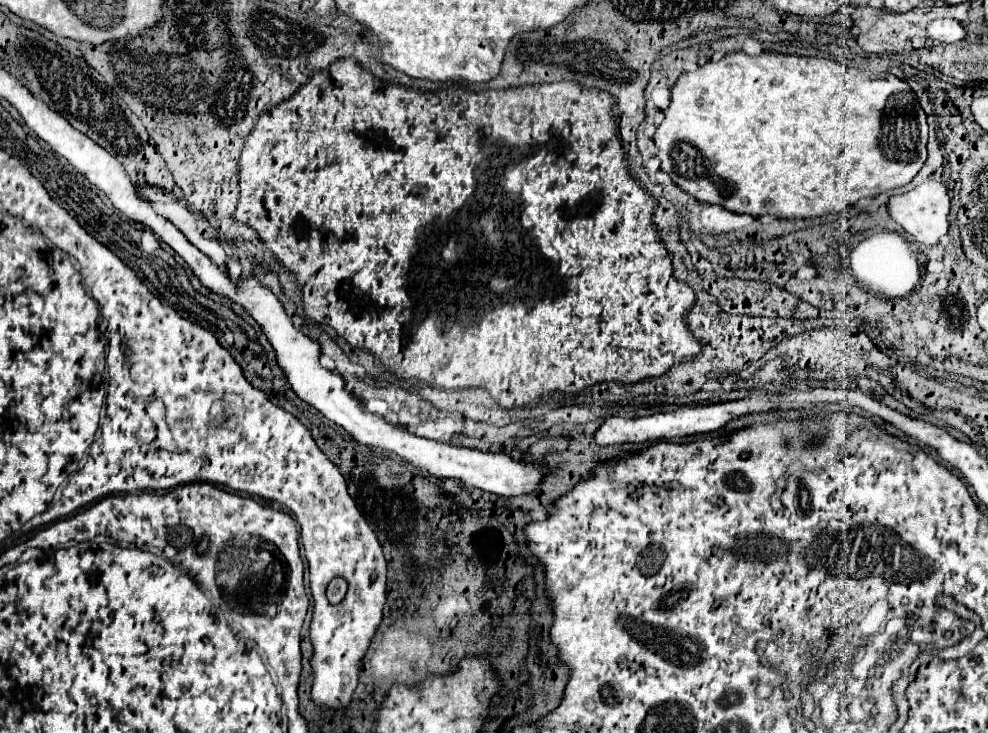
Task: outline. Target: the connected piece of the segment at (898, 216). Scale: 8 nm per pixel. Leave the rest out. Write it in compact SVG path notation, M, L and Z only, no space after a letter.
M928 180L928 182L920 184L920 186L916 186L914 190L910 190L910 192L892 196L888 200L888 212L920 244L934 246L948 234L948 226L950 226L950 222L948 222L950 198L948 198L948 192L946 192L942 182Z

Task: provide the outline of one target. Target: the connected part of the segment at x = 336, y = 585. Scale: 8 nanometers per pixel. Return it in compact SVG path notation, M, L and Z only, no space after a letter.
M334 578L334 580L328 584L328 592L326 592L328 602L330 602L330 604L338 604L338 602L346 596L346 588L348 588L348 584L346 584L342 578Z

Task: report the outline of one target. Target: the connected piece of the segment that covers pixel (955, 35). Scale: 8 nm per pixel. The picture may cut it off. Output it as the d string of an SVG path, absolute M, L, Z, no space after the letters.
M936 18L928 22L926 32L932 40L938 40L938 42L960 42L964 38L962 24L952 18Z

